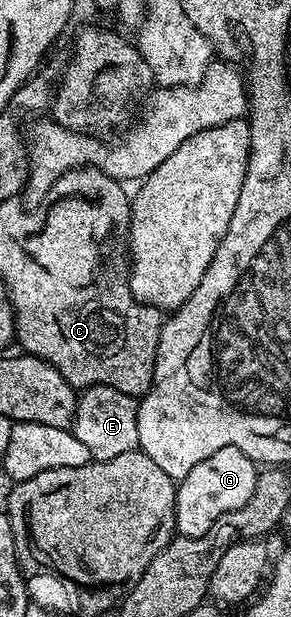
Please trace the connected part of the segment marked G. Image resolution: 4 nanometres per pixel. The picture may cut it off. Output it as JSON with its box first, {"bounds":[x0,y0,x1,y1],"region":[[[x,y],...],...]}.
{"bounds":[175,445,256,537],"region":[[[232,445],[213,451],[209,459],[201,459],[189,475],[182,477],[175,490],[175,528],[178,536],[200,537],[213,527],[218,517],[237,511],[237,507],[245,507],[245,503],[249,503],[249,495],[253,495],[256,476],[256,462]]]}

